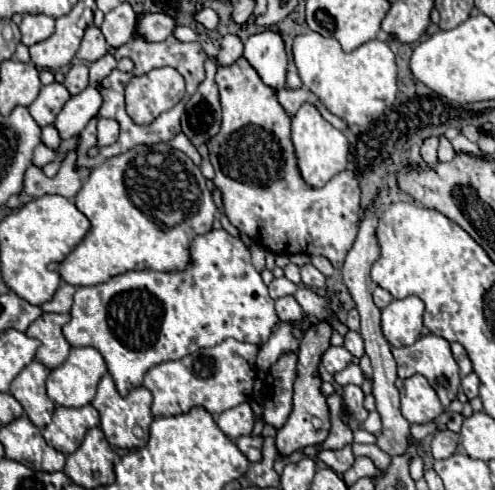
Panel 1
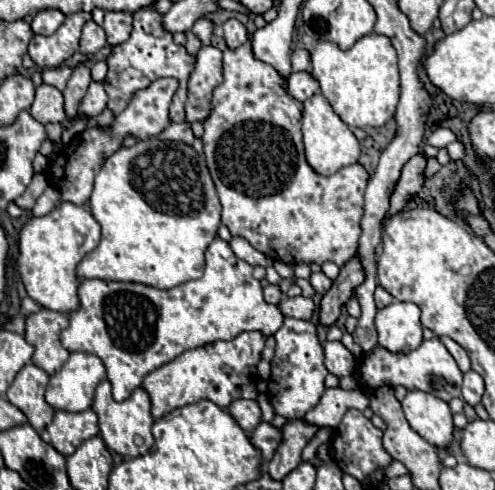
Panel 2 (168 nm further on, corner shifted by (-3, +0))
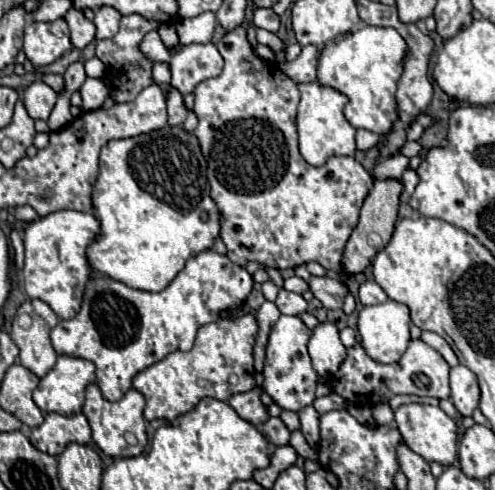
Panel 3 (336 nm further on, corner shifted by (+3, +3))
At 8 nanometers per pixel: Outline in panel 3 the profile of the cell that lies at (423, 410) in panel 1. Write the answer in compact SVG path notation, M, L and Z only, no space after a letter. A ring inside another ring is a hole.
M406 404L394 412L398 430L402 440L410 450L422 456L426 462L438 462L442 466L456 464L458 458L458 426L456 422L440 408L440 406L424 406L424 404Z

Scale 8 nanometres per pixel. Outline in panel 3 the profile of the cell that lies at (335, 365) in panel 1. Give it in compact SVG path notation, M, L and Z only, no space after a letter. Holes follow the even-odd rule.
M320 322L310 336L308 354L312 358L312 366L322 378L330 378L346 358L346 348L340 342L340 334L336 324Z

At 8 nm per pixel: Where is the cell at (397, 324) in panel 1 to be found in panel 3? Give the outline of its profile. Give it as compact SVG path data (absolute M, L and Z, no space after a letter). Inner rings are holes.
M394 300L376 306L364 306L358 312L358 334L362 338L362 346L366 354L382 364L398 362L398 358L406 352L410 342L410 310Z

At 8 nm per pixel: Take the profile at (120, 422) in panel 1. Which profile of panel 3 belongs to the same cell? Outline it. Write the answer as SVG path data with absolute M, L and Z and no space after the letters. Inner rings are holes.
M90 384L86 388L86 402L84 402L84 416L92 428L92 440L96 446L110 458L128 458L142 454L146 446L146 424L144 424L144 396L138 390L128 390L124 398L118 402L108 402L96 384Z

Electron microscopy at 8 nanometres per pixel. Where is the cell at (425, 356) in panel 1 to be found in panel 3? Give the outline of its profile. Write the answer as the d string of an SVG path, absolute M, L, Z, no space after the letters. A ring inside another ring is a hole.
M356 336L358 344L348 350L348 358L342 362L338 372L330 378L330 388L334 394L342 396L346 402L372 406L380 402L388 402L392 396L398 394L418 394L418 396L432 396L432 398L450 398L450 382L446 360L432 348L426 346L422 340L412 340L396 364L380 364L374 362L362 348L360 336Z

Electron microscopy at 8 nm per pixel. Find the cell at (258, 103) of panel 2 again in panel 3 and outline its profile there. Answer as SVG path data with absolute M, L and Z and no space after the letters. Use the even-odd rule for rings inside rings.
M242 26L226 32L216 46L224 58L224 70L220 76L208 78L194 88L194 112L198 116L194 134L208 162L212 200L224 216L220 238L226 244L226 256L242 268L248 262L258 262L266 268L284 270L314 260L326 270L342 272L344 246L358 224L360 206L372 190L372 174L352 156L334 156L322 166L310 166L298 152L294 118L300 92L296 84L276 64L268 64L254 54Z

